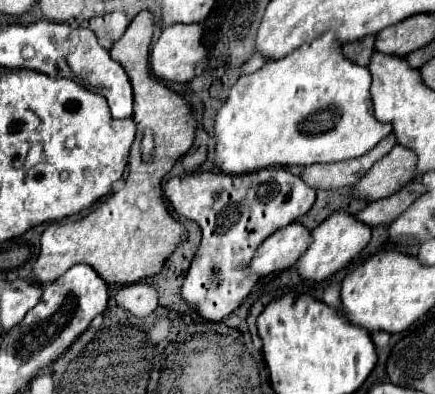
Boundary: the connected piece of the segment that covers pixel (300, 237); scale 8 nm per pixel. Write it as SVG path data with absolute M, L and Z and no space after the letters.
M290 224L266 238L254 252L248 270L256 276L268 276L288 270L306 252L310 244L310 230L302 224Z

